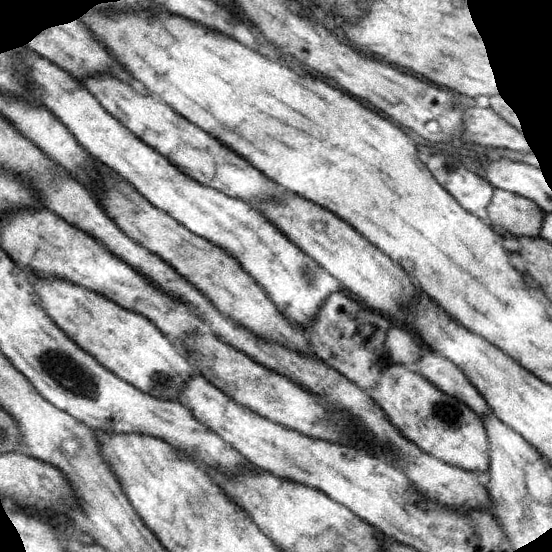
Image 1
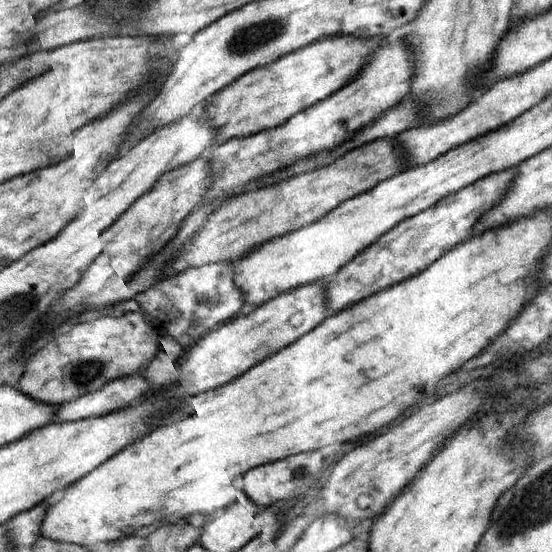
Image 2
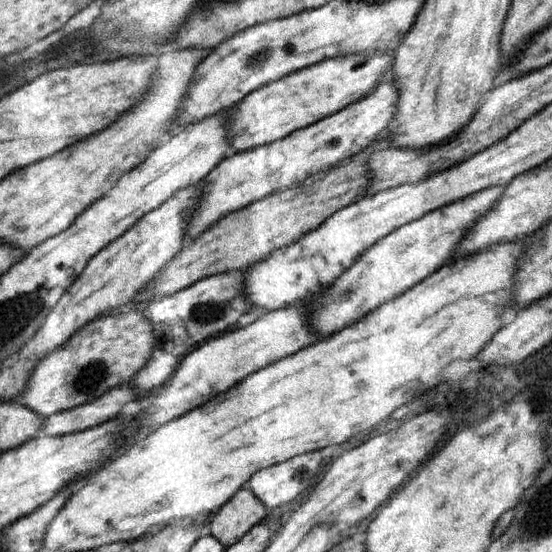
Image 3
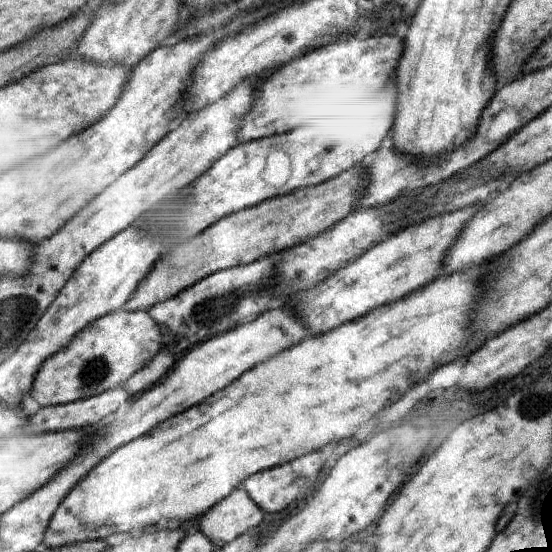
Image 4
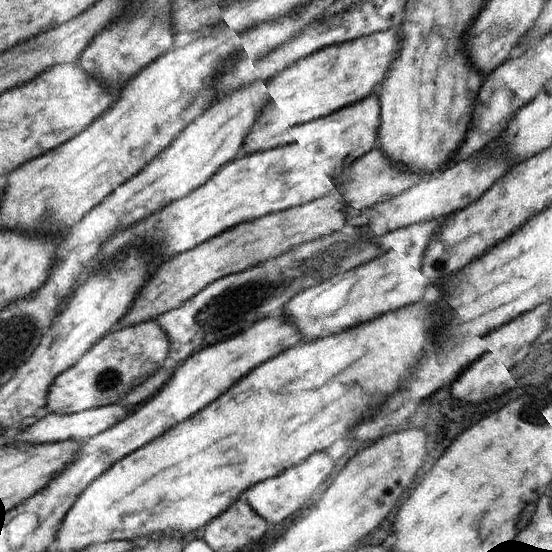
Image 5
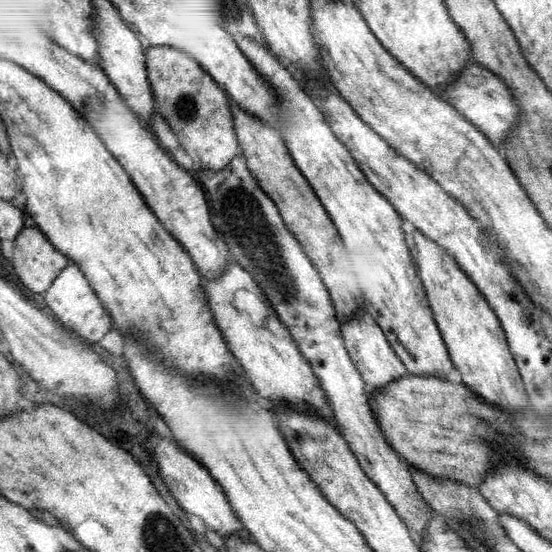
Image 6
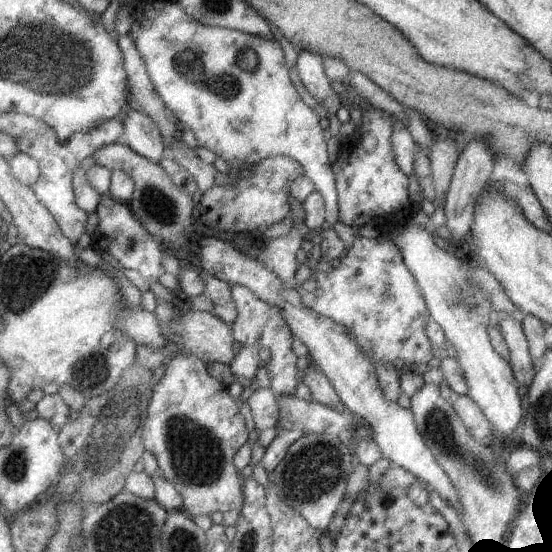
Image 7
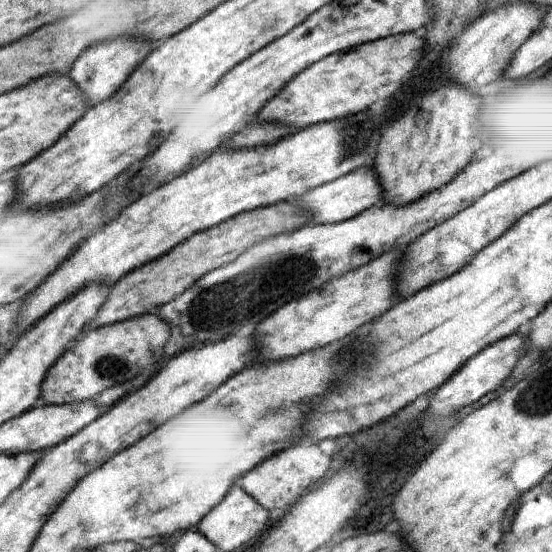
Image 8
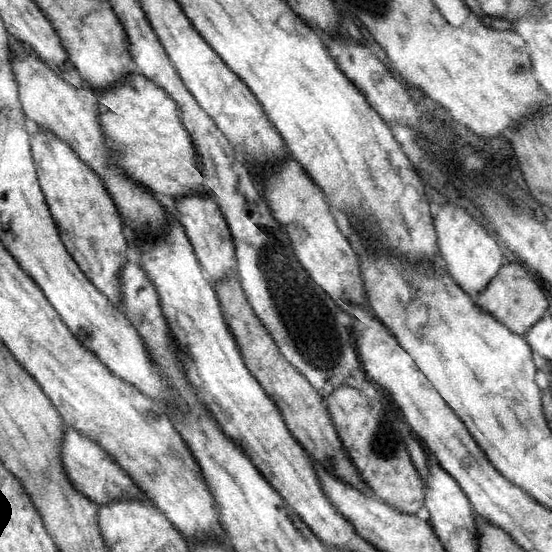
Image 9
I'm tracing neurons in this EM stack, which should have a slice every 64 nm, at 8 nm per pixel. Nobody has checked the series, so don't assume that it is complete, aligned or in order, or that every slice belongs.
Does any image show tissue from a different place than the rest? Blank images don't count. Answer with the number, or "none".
7

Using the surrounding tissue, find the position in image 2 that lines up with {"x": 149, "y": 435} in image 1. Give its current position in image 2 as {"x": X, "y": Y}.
{"x": 166, "y": 81}

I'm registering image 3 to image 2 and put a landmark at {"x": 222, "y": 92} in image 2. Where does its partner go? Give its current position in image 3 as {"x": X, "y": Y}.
{"x": 233, "y": 108}

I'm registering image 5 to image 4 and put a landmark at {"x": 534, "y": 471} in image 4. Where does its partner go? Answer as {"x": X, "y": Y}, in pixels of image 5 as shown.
{"x": 549, "y": 473}

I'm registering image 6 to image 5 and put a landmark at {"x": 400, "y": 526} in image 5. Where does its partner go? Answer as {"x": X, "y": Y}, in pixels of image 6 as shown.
{"x": 34, "y": 404}

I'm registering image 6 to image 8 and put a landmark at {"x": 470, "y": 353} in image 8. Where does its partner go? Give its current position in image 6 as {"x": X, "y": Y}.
{"x": 207, "y": 466}

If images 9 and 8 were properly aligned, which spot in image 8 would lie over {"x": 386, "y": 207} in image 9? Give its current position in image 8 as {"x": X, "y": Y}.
{"x": 332, "y": 397}

